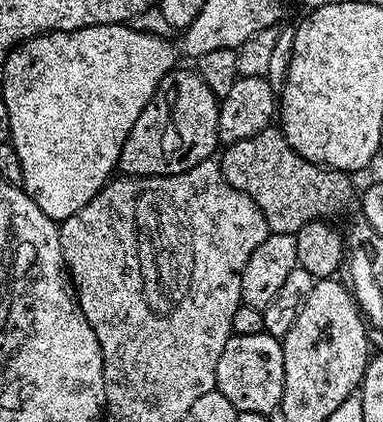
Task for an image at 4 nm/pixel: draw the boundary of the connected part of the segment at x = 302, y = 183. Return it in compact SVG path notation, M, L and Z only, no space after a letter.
M279 127L263 128L254 138L242 138L242 142L227 145L219 153L218 163L226 182L242 194L249 196L262 210L272 232L291 232L315 220L331 221L348 207L353 207L353 177L336 168L326 168L302 158L286 142Z

